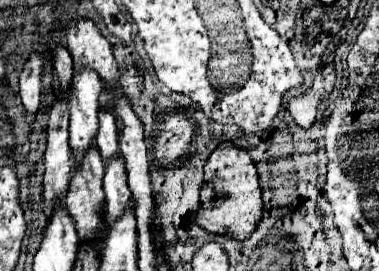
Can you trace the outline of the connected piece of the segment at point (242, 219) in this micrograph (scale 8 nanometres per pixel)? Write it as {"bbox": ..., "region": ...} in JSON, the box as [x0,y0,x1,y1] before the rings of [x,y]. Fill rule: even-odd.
{"bbox":[196,142,264,240],"region":[[[230,142],[220,144],[204,166],[204,184],[200,190],[200,208],[196,212],[196,222],[210,234],[226,234],[236,240],[246,240],[256,230],[258,222],[262,220],[264,204],[262,204],[262,190],[258,184],[256,166],[246,150],[232,146]],[[214,194],[230,194],[230,202],[218,202],[214,206]]]}

